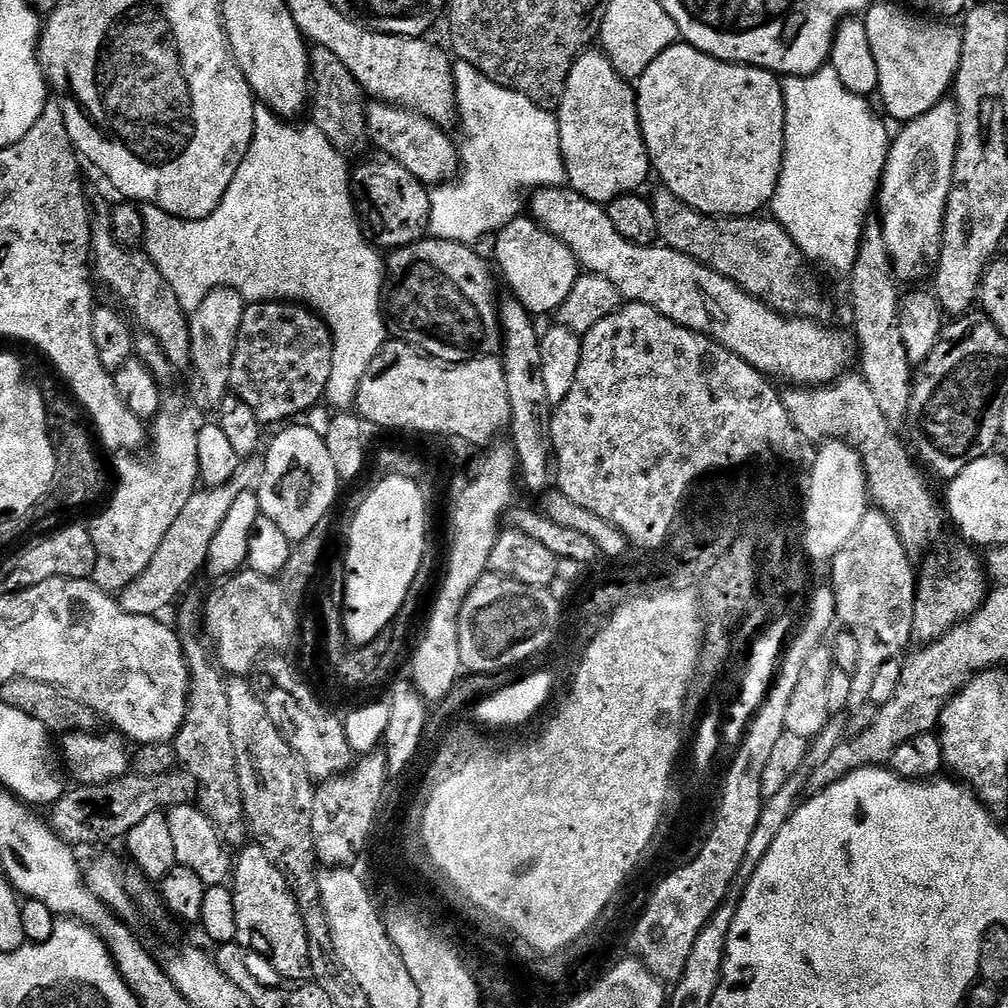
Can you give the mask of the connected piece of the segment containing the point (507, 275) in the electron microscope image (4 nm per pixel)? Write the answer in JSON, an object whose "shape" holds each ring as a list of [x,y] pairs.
{"shape":[[[524,214],[517,216],[495,233],[495,240],[494,264],[502,280],[504,275],[504,280],[512,291],[509,293],[533,317],[541,318],[540,316],[548,316],[551,312],[552,315],[559,313],[562,302],[566,302],[570,290],[574,290],[574,282],[582,275],[580,263],[568,247]]]}

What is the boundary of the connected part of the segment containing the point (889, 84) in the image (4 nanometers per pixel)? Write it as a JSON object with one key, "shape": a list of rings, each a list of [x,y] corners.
{"shape":[[[875,4],[863,13],[862,19],[867,37],[870,38],[870,47],[874,52],[875,65],[878,66],[878,96],[884,99],[884,108],[894,119],[900,120],[899,122],[917,120],[945,99],[956,83],[956,71],[962,58],[961,29],[951,28],[948,25],[951,23],[948,22],[921,18],[904,6],[899,8],[896,4]]]}

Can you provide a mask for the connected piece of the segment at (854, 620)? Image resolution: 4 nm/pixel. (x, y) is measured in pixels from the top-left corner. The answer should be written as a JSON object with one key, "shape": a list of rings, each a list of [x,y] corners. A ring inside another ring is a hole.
{"shape":[[[879,510],[868,511],[862,518],[858,530],[854,530],[854,535],[846,542],[846,546],[842,546],[842,550],[838,550],[838,554],[830,561],[832,568],[830,587],[836,595],[837,621],[847,631],[852,632],[858,642],[858,670],[851,673],[849,709],[855,710],[869,703],[870,690],[874,690],[874,677],[878,675],[878,670],[882,670],[886,662],[903,657],[909,647],[907,644],[913,643],[918,572],[912,569],[912,563],[913,557],[904,549],[902,538],[898,538],[894,522],[886,513]]]}

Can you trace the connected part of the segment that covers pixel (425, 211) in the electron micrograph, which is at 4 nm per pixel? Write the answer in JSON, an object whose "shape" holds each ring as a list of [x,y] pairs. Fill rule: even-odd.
{"shape":[[[383,154],[369,155],[361,159],[356,169],[350,172],[350,200],[356,203],[354,214],[360,220],[360,228],[364,231],[368,243],[377,250],[395,250],[417,244],[429,235],[428,223],[430,222],[430,188],[423,184],[406,166],[394,162],[394,158]]]}

